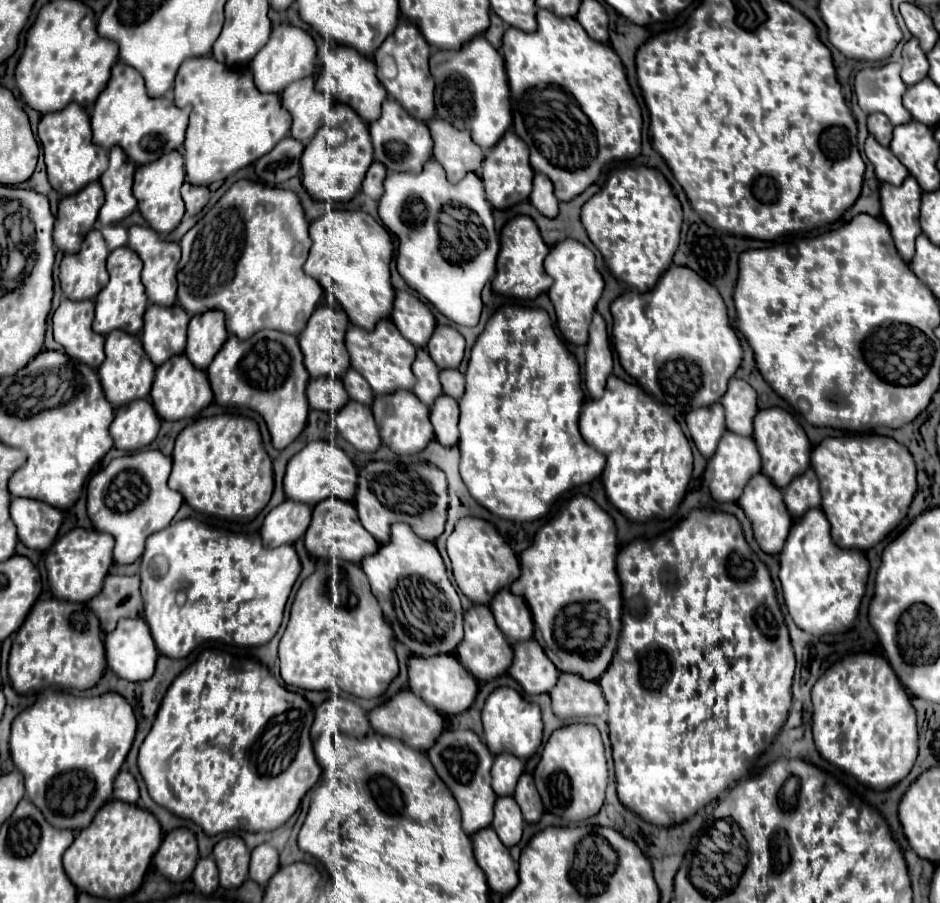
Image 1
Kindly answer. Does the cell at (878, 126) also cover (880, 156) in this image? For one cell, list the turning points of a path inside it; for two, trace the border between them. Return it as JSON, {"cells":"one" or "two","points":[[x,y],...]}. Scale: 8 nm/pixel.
{"cells":"two","points":[[869,134],[874,135],[876,141],[878,141],[880,145],[889,147]]}

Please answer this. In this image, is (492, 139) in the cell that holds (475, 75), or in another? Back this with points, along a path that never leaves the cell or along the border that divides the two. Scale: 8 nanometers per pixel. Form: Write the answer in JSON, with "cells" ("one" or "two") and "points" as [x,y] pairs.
{"cells":"one","points":[[485,107]]}

